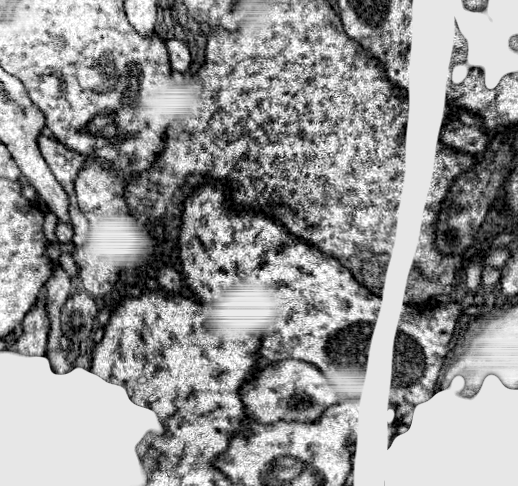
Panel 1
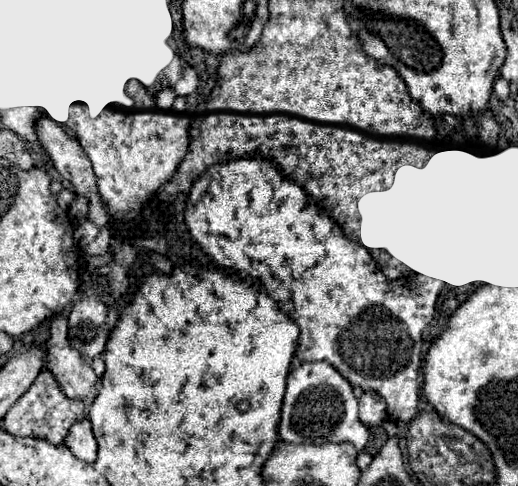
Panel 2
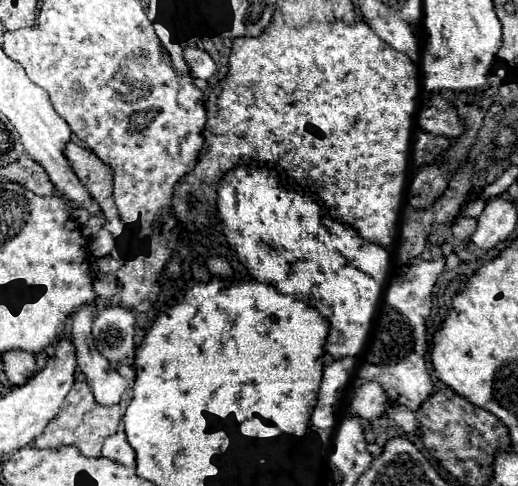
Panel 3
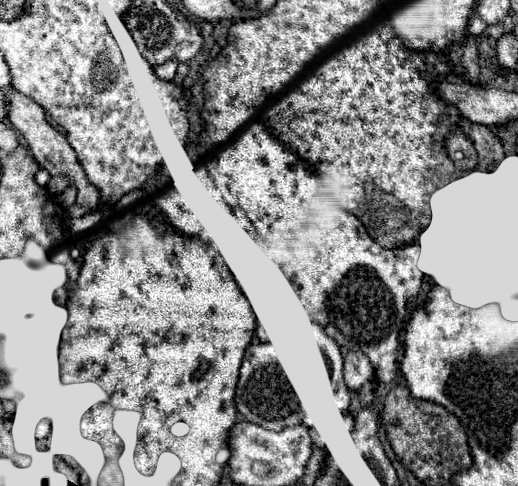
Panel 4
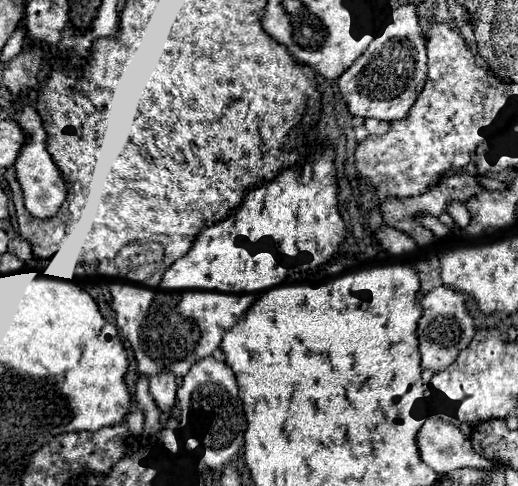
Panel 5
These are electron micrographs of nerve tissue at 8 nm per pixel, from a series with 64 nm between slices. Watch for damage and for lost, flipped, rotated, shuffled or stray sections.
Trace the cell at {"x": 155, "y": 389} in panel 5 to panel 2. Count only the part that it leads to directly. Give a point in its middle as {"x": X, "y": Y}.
{"x": 372, "y": 411}

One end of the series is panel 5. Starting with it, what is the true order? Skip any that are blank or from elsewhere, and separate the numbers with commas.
5, 4, 2, 3, 1

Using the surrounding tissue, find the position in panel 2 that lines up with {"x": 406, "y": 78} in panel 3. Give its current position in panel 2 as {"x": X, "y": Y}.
{"x": 389, "y": 96}

